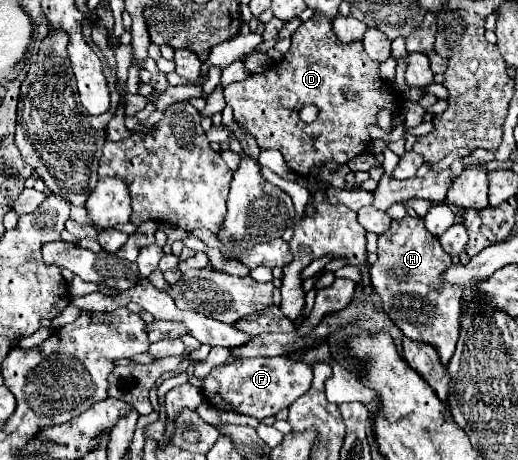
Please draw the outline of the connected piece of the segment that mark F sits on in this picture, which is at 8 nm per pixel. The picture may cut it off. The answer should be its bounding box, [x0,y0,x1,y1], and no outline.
[202,355,312,419]

